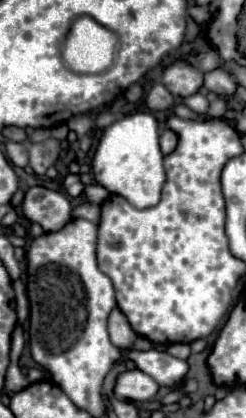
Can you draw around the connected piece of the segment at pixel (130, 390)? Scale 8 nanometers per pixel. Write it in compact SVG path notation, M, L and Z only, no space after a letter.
M139 369L123 371L117 375L117 383L113 387L115 397L129 401L149 401L159 389L159 383L153 381L147 373Z

